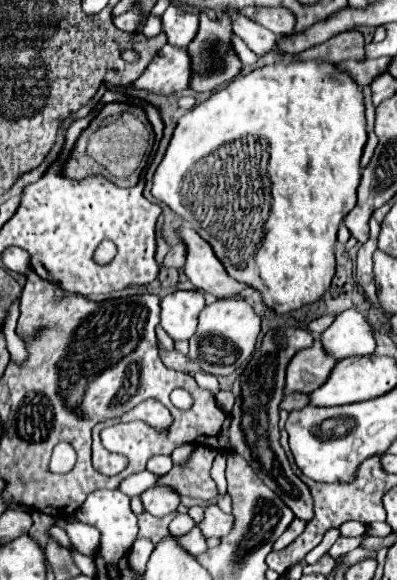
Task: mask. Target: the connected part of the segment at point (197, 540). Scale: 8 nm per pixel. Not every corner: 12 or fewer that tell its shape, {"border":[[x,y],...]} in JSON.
{"border":[[197,526],[177,540],[193,555],[207,550],[206,539]]}

